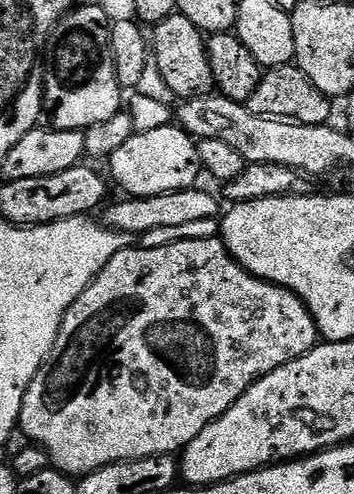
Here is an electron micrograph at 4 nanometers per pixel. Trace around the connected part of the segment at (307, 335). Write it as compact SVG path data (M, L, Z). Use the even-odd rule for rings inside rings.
M222 238L211 240L181 240L175 244L163 245L159 249L145 249L140 245L127 247L117 253L101 269L101 273L87 286L85 293L73 301L61 321L57 341L47 354L41 369L33 377L23 398L19 427L31 438L32 444L43 447L51 458L51 466L72 477L82 477L121 461L137 461L154 455L169 455L182 452L184 447L215 419L225 413L261 377L273 369L281 369L289 361L312 351L320 342L319 327L313 321L309 309L287 287L266 283L256 275L250 275L229 253Z

